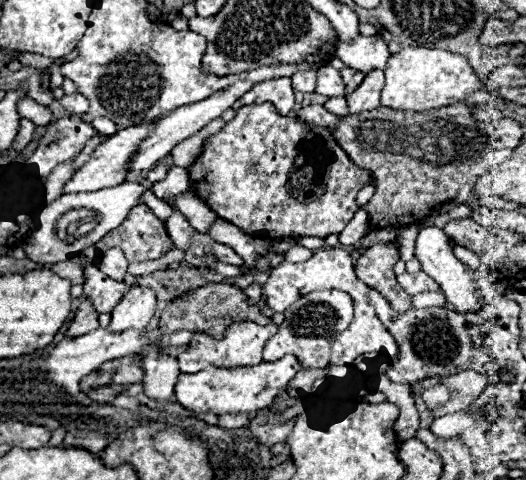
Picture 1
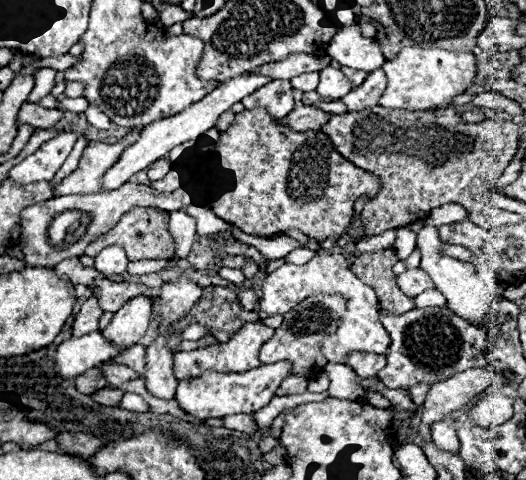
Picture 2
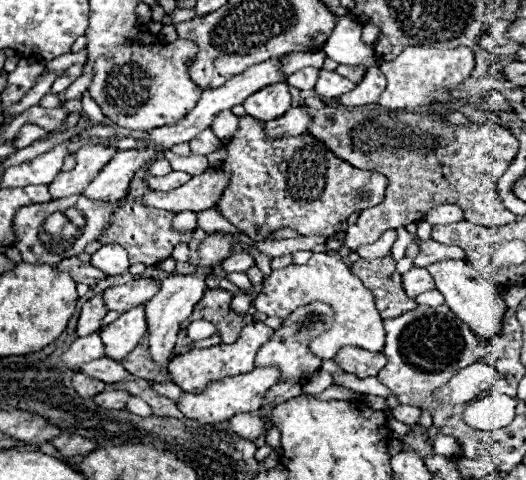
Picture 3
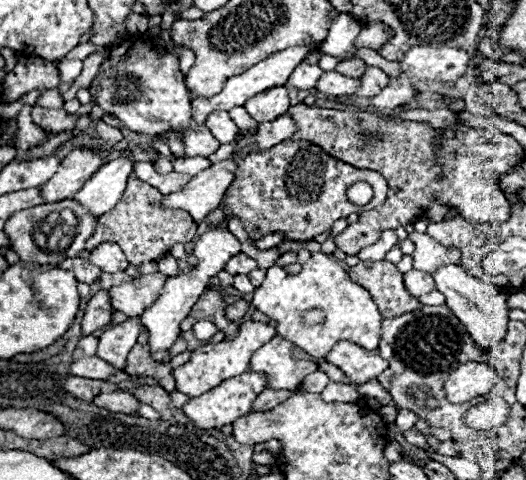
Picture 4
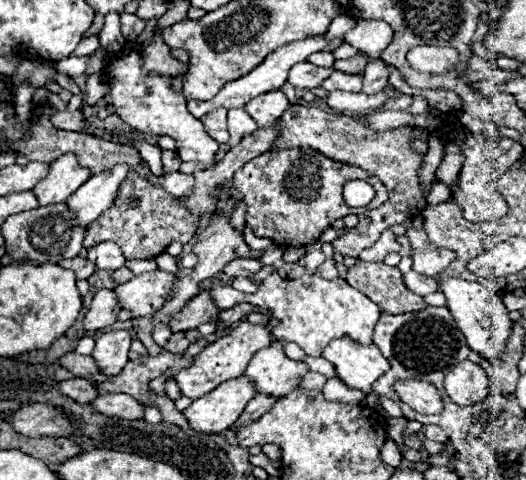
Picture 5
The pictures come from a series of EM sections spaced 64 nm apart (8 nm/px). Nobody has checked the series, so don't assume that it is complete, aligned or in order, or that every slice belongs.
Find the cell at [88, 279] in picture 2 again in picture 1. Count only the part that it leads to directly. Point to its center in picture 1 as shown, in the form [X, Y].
[73, 270]

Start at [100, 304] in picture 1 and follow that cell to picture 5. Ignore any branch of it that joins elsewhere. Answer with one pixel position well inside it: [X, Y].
[145, 294]

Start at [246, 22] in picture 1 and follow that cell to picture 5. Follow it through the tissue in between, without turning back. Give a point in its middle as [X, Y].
[229, 43]

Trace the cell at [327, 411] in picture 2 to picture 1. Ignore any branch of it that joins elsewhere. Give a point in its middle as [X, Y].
[341, 447]

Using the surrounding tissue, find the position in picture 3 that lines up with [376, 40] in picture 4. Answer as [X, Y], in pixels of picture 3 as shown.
[376, 40]

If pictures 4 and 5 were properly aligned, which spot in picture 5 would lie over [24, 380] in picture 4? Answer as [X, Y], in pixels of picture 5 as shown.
[24, 380]

